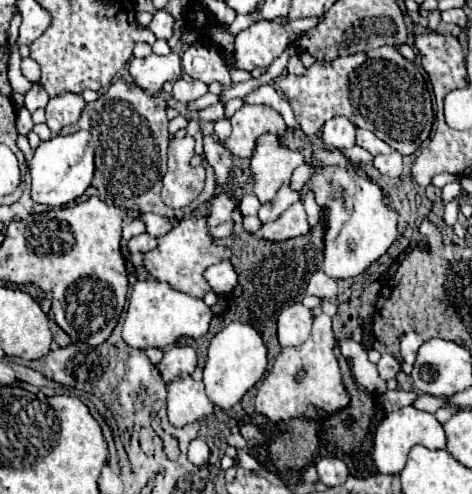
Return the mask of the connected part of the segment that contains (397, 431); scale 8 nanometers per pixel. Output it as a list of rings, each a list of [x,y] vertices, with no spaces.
[[[402,407],[394,413],[390,413],[376,429],[374,433],[374,465],[378,467],[380,473],[400,473],[404,469],[408,451],[412,445],[424,445],[428,449],[444,449],[446,447],[446,435],[442,425],[436,421],[432,413],[420,411],[416,407]]]

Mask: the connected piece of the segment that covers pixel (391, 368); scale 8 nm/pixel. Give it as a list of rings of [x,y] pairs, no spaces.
[[[384,353],[384,355],[380,357],[380,361],[378,361],[376,367],[378,367],[378,375],[380,375],[384,381],[394,379],[394,377],[398,375],[398,371],[400,371],[400,363],[398,363],[396,357],[390,355],[390,353]]]

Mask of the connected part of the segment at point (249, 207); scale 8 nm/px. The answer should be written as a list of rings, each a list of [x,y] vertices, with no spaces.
[[[246,193],[246,195],[242,197],[242,201],[240,201],[240,211],[242,211],[244,215],[256,215],[258,209],[260,209],[260,201],[258,201],[252,193]]]

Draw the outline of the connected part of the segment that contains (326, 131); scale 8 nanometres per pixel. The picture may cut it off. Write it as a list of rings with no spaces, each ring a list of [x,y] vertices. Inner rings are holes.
[[[332,117],[322,127],[322,139],[328,149],[350,149],[354,147],[356,127],[346,117]]]

